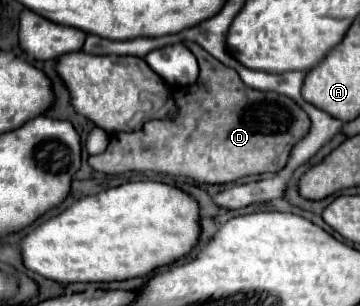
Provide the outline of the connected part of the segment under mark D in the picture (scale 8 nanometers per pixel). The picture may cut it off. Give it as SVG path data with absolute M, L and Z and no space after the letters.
M186 42L186 46L192 50L192 54L200 54L200 78L192 86L174 88L174 100L180 108L178 116L174 120L150 120L138 132L114 134L106 152L98 156L90 156L88 164L104 174L152 170L170 176L188 176L208 184L226 184L226 182L236 182L244 176L254 176L264 172L276 174L276 170L282 170L284 162L288 162L288 154L292 146L300 138L304 138L304 134L308 134L308 126L310 126L308 114L304 114L304 110L288 96L276 92L260 92L250 86L244 86L236 70L212 58L198 44Z

